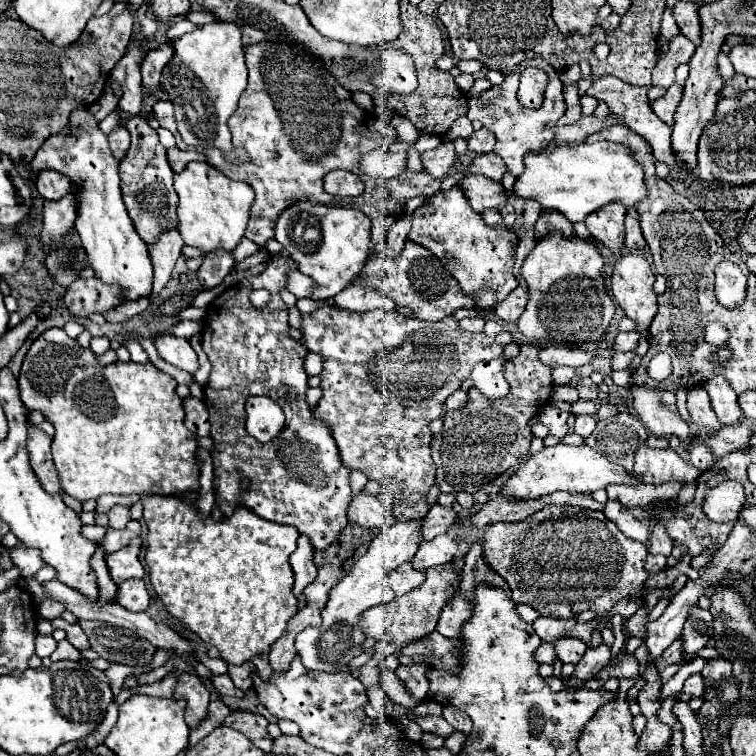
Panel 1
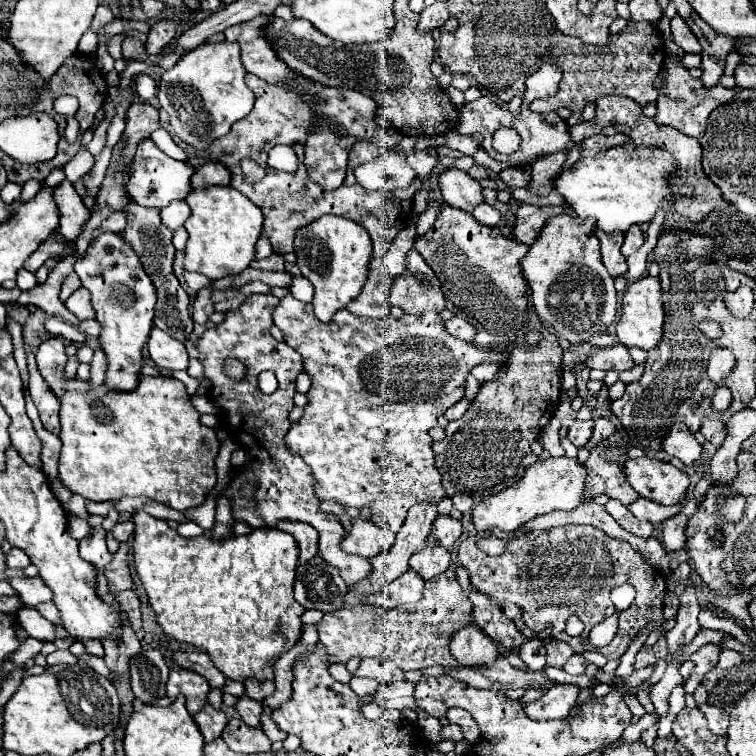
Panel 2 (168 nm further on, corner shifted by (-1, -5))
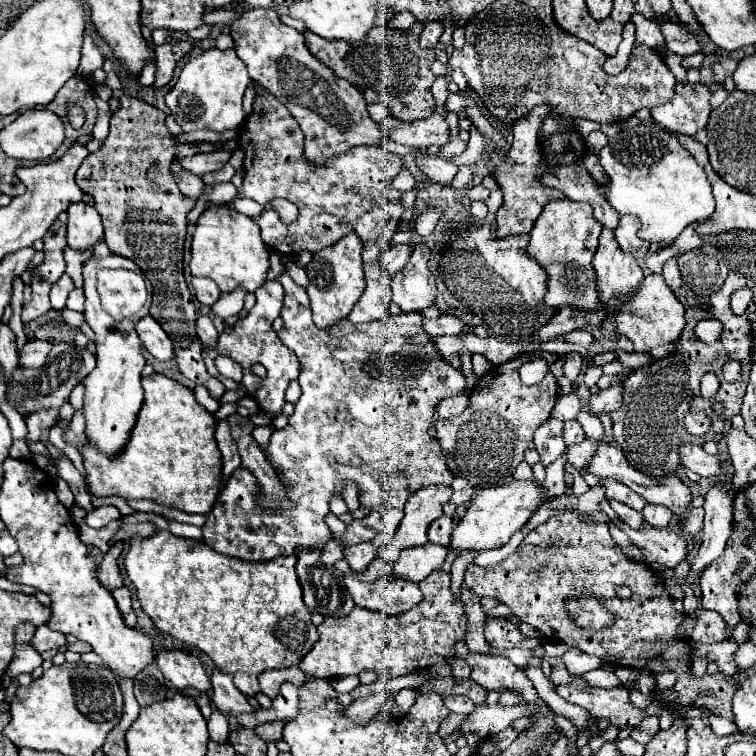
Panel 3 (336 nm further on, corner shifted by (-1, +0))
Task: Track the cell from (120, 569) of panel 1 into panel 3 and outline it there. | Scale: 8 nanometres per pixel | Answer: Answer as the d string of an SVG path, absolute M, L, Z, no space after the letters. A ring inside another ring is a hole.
M116 542L110 548L110 552L104 556L104 562L98 566L98 580L106 590L116 590L124 586L118 570L118 558L123 551L123 542Z

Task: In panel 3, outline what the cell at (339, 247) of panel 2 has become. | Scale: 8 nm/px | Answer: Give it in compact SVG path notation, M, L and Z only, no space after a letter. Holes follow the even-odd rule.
M354 234L344 236L342 240L338 240L338 244L326 246L322 252L314 254L306 266L306 272L310 278L310 286L306 288L306 292L310 296L314 322L318 324L318 328L328 328L346 318L364 292L366 282L362 264L362 242Z

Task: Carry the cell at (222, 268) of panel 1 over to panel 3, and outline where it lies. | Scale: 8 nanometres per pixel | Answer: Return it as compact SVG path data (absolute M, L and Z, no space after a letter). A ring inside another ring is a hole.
M202 314L196 320L196 334L204 346L214 346L218 342L218 330L210 318L210 314Z

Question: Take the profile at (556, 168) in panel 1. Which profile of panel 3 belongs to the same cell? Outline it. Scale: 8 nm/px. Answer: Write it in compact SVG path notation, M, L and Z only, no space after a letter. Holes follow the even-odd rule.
M638 126L614 134L608 144L598 152L598 164L604 168L610 180L608 186L600 186L602 196L620 216L636 214L642 220L642 238L648 242L664 242L660 246L668 246L680 236L686 226L706 220L714 212L714 196L702 166L698 166L690 152L684 150L678 140L664 130L658 130L654 126Z

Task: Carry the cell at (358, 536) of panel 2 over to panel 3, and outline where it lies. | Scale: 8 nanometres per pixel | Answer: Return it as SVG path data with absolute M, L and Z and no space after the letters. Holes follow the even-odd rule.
M380 538L368 540L368 542L360 542L360 544L350 544L350 546L344 548L344 558L346 558L346 562L350 564L352 570L364 572L366 566L376 558L380 548L382 548Z

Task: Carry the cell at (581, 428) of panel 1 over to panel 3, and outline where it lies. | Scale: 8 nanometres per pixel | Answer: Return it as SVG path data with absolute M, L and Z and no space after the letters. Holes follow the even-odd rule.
M568 420L566 424L564 424L564 442L570 446L570 444L578 444L578 442L582 442L586 436L584 436L584 428L582 428L582 424L578 422L578 420Z

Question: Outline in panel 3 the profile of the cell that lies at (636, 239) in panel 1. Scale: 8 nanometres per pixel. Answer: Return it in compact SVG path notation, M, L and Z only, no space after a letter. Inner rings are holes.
M620 216L620 224L616 228L616 240L624 252L632 254L638 262L642 262L646 258L650 242L638 238L638 230L640 220L636 216Z

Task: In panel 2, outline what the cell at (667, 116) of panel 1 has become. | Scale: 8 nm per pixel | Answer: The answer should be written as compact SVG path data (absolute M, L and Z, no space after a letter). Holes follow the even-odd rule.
M668 55L668 59L666 59L666 77L664 77L664 85L660 87L660 97L656 101L658 113L656 113L654 121L658 125L674 127L676 131L680 131L688 137L700 139L704 129L706 129L706 119L712 113L712 109L716 109L718 105L730 101L736 91L738 91L738 87L736 89L724 89L722 85L714 85L710 91L706 91L702 81L694 79L688 73L688 69L678 61L676 55Z

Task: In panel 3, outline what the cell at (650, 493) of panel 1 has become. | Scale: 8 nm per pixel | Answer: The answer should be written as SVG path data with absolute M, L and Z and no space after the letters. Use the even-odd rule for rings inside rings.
M646 504L646 508L642 510L644 514L644 520L650 524L650 526L656 526L656 528L664 528L672 522L672 512L668 508L662 508L662 506L652 506L652 504Z

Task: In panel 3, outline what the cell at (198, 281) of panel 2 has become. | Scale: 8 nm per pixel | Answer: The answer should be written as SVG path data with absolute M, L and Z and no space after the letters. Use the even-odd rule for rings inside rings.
M192 278L192 288L194 288L194 294L200 304L212 306L220 296L218 284L214 284L210 278Z

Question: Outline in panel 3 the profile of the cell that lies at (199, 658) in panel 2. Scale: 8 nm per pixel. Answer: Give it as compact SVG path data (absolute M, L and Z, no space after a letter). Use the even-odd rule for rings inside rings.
M218 668L210 674L212 682L212 702L226 716L240 716L244 712L252 712L252 706L246 702L246 696L238 692L230 674L220 672Z

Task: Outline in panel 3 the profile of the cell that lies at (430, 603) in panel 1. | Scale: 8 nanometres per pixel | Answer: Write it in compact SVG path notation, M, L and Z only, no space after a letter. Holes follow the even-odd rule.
M434 570L426 580L420 582L420 590L424 594L422 602L416 604L410 612L402 616L382 616L380 612L370 612L366 608L356 606L348 616L336 618L326 616L324 622L318 626L318 642L314 648L300 660L300 670L310 676L334 680L346 674L358 674L360 670L374 670L378 678L398 678L404 674L412 674L416 670L424 670L434 664L446 664L456 654L456 644L466 636L466 612L464 602L454 600L450 590L450 572L448 570Z

